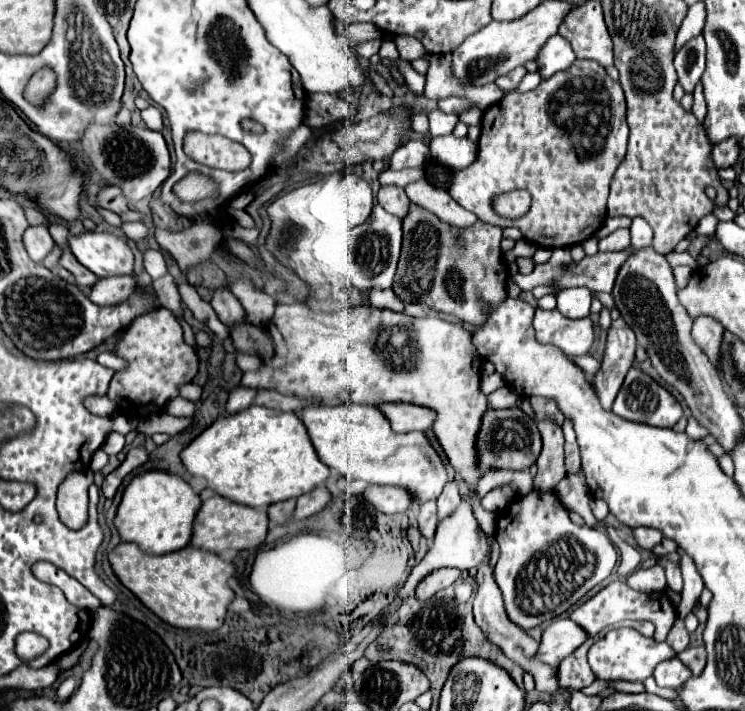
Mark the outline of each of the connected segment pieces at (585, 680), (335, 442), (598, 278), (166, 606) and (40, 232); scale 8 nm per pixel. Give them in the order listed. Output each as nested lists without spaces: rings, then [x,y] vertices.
[[[581,644],[571,656],[567,656],[559,668],[557,668],[557,682],[561,688],[573,688],[573,690],[583,690],[589,686],[595,676],[587,664],[587,650],[591,644]]]
[[[341,404],[305,408],[299,414],[319,458],[345,474],[349,480],[363,480],[367,484],[393,484],[409,488],[419,502],[433,500],[441,494],[447,482],[447,470],[425,432],[397,434],[391,430],[385,414],[367,404]]]
[[[557,248],[553,250],[553,256],[543,262],[543,264],[535,264],[535,270],[527,276],[523,274],[515,274],[513,280],[517,280],[517,286],[521,290],[533,290],[535,286],[553,286],[555,290],[565,290],[565,288],[573,288],[573,286],[585,286],[589,290],[595,292],[611,292],[615,276],[617,276],[617,268],[619,264],[623,264],[627,260],[631,250],[623,250],[623,252],[597,252],[595,256],[585,256],[583,260],[579,260],[577,264],[573,262],[569,248]]]
[[[123,542],[109,554],[109,562],[123,586],[127,586],[161,620],[177,628],[221,628],[227,616],[227,608],[235,598],[235,592],[227,584],[235,576],[235,564],[195,546],[185,546],[171,554],[153,556],[141,552],[137,544]]]
[[[47,224],[31,226],[25,232],[25,248],[27,248],[33,262],[41,264],[45,260],[45,256],[53,250],[53,246],[55,246],[55,242],[47,230]]]

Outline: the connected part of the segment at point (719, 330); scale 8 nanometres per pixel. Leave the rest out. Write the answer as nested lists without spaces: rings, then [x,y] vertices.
[[[697,316],[693,320],[691,336],[693,336],[695,344],[699,348],[703,348],[703,352],[709,356],[709,360],[713,360],[713,364],[717,364],[719,362],[719,344],[721,344],[721,336],[723,336],[723,326],[717,320],[713,320],[711,316]]]

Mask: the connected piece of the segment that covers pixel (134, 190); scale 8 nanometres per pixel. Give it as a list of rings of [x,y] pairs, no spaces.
[[[89,124],[85,128],[83,138],[79,140],[85,156],[91,166],[99,172],[105,184],[119,186],[129,204],[137,204],[143,198],[153,196],[153,192],[163,184],[163,180],[171,172],[171,154],[161,136],[161,132],[153,132],[141,126],[119,126],[111,124]]]

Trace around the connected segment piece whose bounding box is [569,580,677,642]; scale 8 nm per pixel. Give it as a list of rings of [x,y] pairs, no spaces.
[[[613,580],[603,590],[601,589],[601,585],[592,588],[583,598],[583,601],[587,600],[587,604],[577,606],[569,616],[577,626],[581,626],[587,632],[589,638],[599,634],[601,628],[611,626],[611,624],[621,622],[621,620],[649,620],[655,624],[655,636],[653,638],[657,642],[667,640],[667,634],[671,632],[671,628],[677,620],[677,608],[665,592],[661,592],[661,590],[657,590],[657,592],[635,592],[623,580]]]

